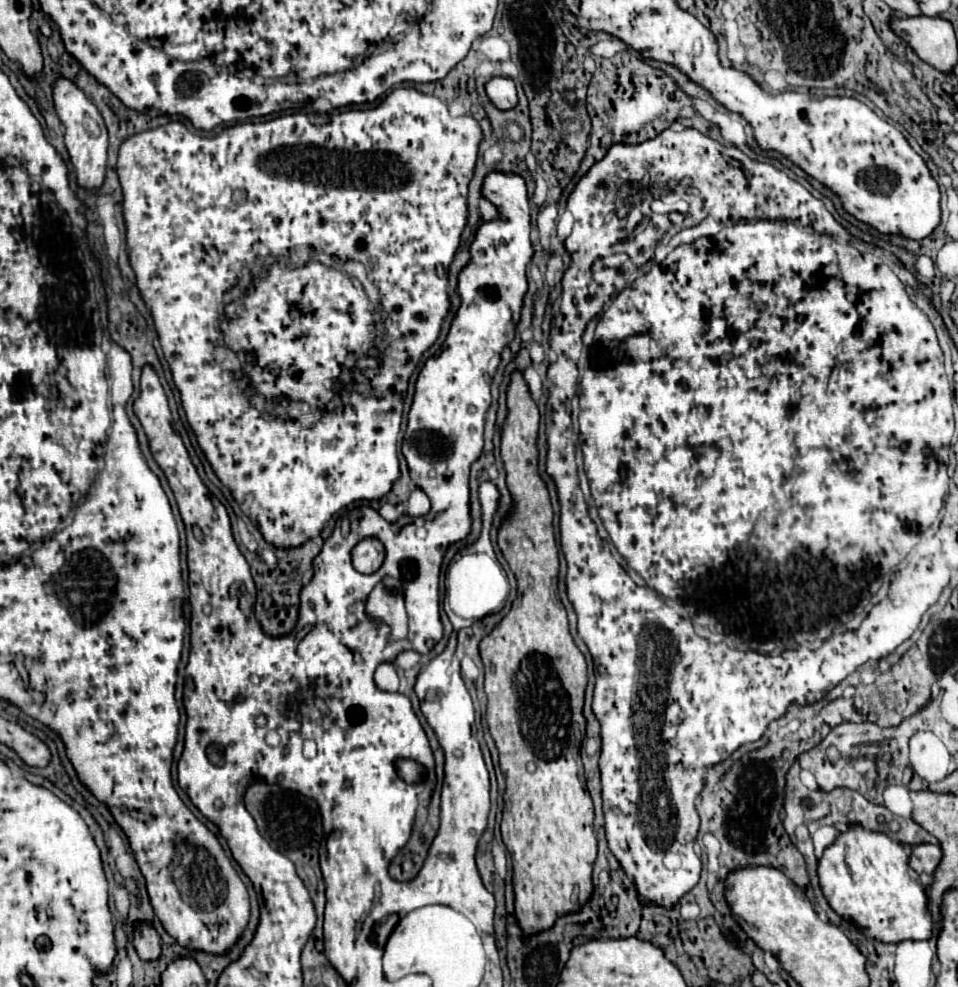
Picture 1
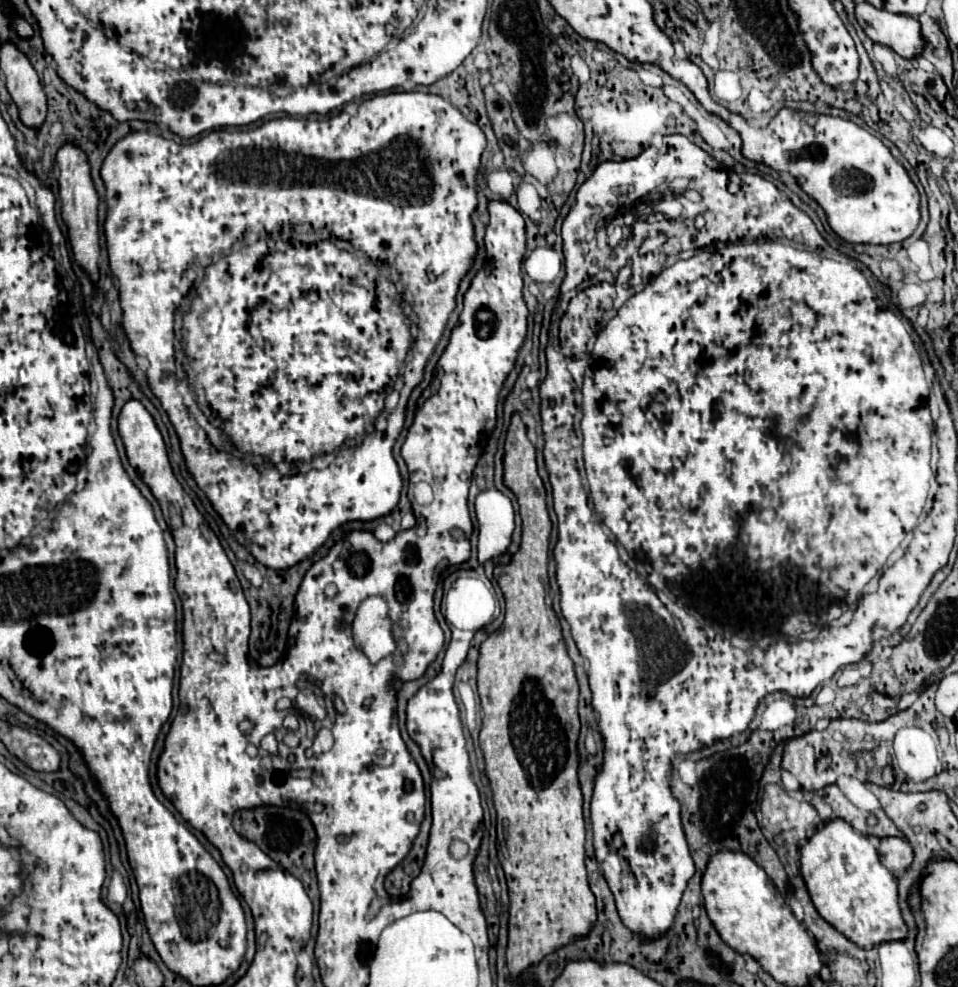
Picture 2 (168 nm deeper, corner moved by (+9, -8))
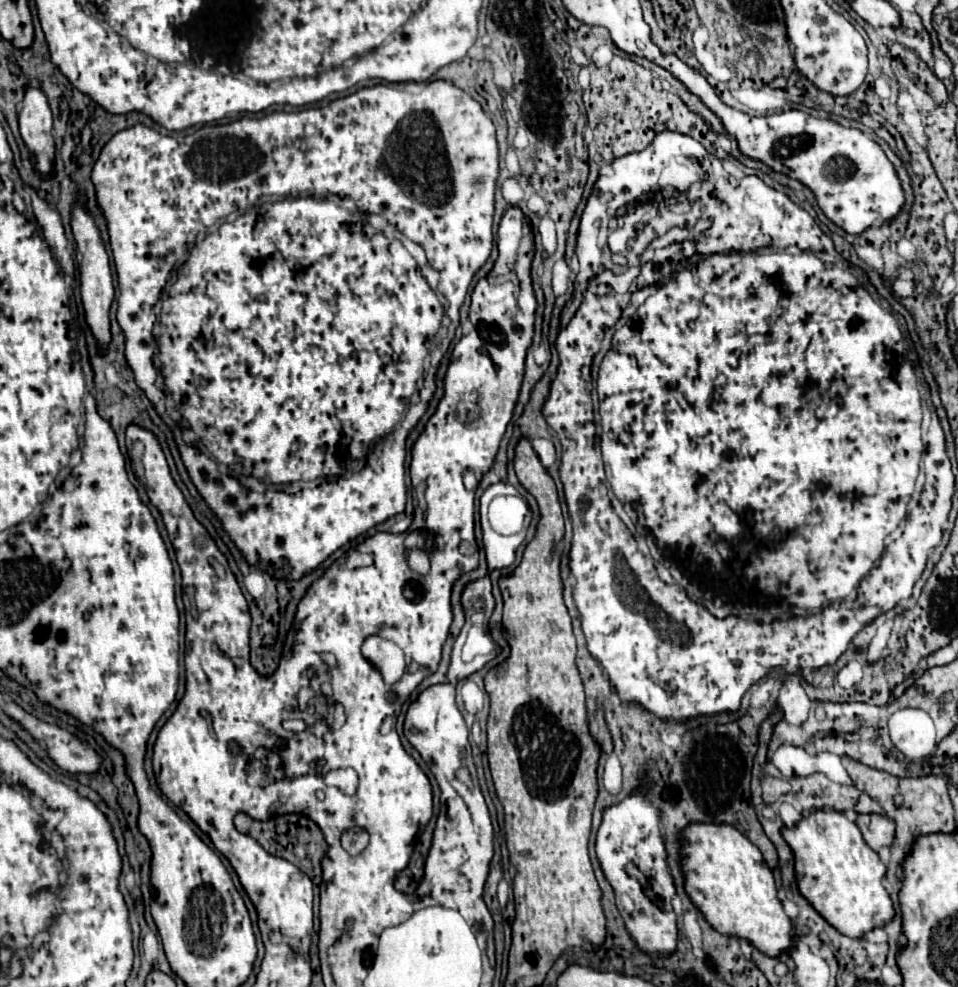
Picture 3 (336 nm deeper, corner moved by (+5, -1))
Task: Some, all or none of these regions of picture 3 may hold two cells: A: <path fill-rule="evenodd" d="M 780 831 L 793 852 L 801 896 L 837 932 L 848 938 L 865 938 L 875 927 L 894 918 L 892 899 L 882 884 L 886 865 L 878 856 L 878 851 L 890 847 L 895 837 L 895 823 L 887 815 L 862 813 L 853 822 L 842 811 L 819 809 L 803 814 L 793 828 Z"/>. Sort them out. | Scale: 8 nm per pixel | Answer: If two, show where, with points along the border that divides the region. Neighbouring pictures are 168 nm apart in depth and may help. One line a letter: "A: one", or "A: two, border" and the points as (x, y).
A: two, border (855, 822), (861, 837), (877, 852)

